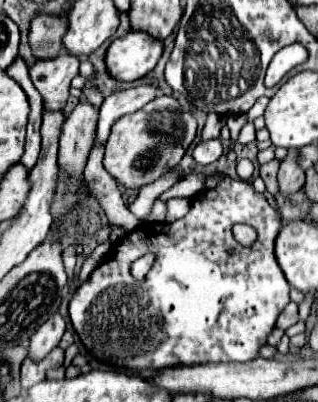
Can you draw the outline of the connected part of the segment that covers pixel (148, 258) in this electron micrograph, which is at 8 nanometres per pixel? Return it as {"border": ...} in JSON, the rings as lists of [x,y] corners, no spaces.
{"border":[[[146,253],[140,259],[136,260],[134,264],[134,271],[133,271],[133,264],[131,266],[132,275],[136,278],[144,277],[145,273],[152,267],[152,264],[155,260],[155,256],[152,253]]]}

